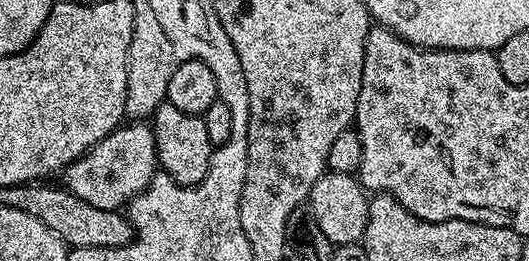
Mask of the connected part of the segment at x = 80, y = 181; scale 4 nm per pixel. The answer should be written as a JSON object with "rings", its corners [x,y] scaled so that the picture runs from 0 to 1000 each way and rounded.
{"rings":[[[236,471],[129,632],[119,651],[119,709],[178,793],[227,805],[287,701],[297,659],[297,567],[287,490],[274,471]]]}

